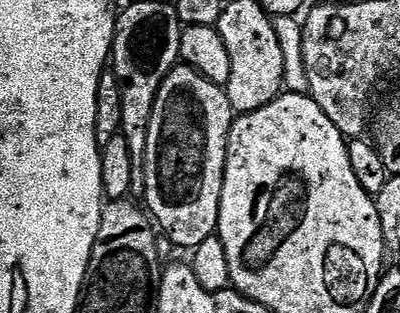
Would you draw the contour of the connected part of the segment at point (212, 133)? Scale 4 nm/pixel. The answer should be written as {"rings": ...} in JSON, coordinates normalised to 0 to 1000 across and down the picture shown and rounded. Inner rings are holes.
{"rings":[[[445,208],[398,272],[378,412],[368,412],[358,649],[390,722],[410,748],[415,738],[443,789],[488,792],[543,735],[573,415],[585,377],[560,275],[530,265],[488,220]]]}

